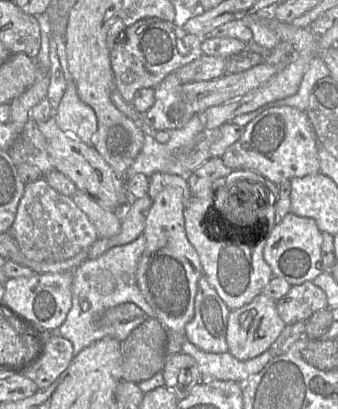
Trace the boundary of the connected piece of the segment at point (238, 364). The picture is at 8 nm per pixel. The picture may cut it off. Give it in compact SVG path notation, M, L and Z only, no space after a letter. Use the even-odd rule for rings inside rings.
M187 339L182 345L181 353L190 355L197 361L202 382L232 380L241 384L259 373L273 357L269 351L265 351L252 359L241 361L229 352L205 352Z

